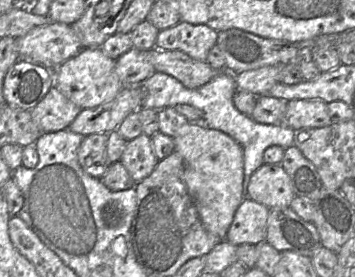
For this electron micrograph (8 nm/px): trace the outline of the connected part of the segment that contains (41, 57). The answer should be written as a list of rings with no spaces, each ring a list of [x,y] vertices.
[[[57,22],[33,28],[26,35],[17,38],[17,46],[20,59],[50,70],[56,70],[83,49],[72,26]]]

